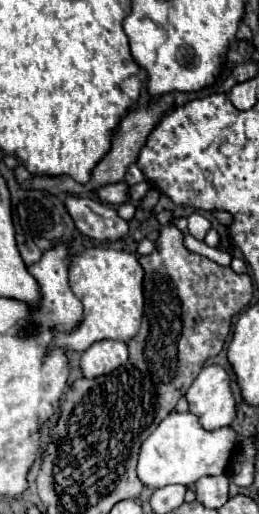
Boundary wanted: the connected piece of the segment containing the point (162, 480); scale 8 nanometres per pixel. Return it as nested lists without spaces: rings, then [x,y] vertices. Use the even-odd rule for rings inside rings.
[[[172,411],[142,443],[138,467],[136,467],[138,479],[152,491],[172,483],[188,487],[194,485],[204,475],[226,473],[234,447],[236,447],[236,433],[230,427],[206,431],[200,427],[196,415],[188,411],[186,413]]]

